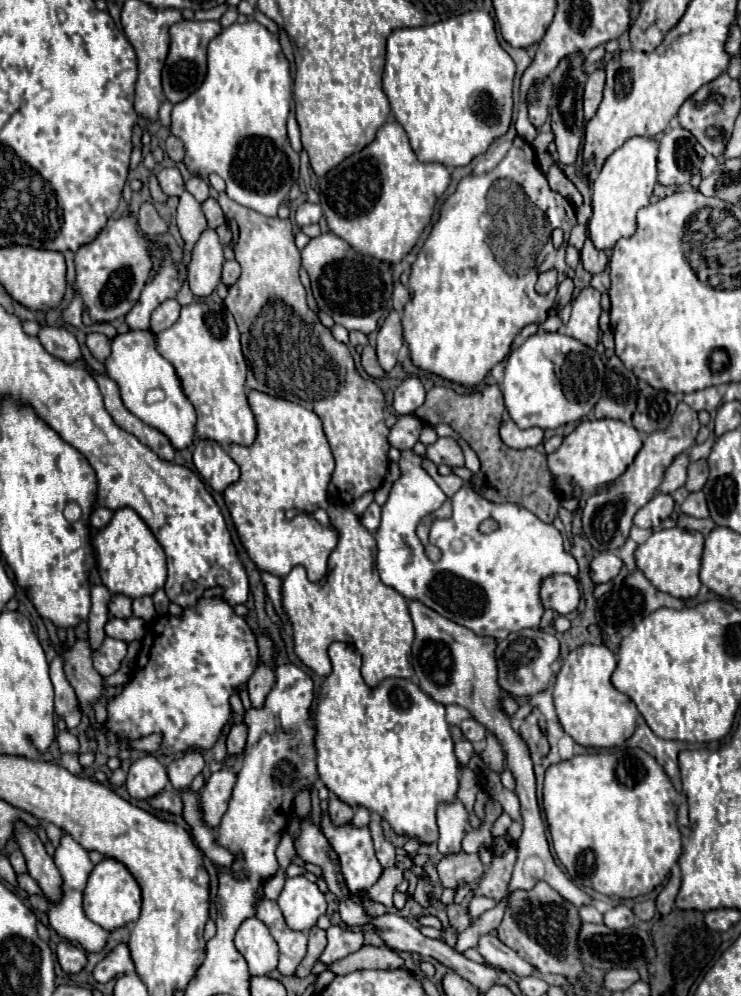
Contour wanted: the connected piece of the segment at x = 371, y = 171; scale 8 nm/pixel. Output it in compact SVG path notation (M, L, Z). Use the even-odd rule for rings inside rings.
M386 122L378 128L376 138L362 152L348 156L342 164L320 178L320 206L328 220L328 228L344 238L352 248L384 260L388 264L400 262L418 242L422 230L428 226L436 200L446 192L450 184L450 172L442 164L424 164L410 148L408 136L398 122Z

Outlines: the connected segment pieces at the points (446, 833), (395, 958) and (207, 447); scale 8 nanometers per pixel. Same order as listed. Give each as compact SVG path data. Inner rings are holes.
M454 800L450 804L442 802L436 812L436 820L438 820L438 832L440 832L438 852L440 854L460 852L462 850L460 844L470 820L470 812L466 810L466 806L460 800Z
M362 946L358 952L346 956L344 960L338 960L336 964L326 966L326 964L316 962L314 968L312 968L312 974L318 976L324 970L332 970L334 974L350 974L354 970L364 970L364 968L398 970L398 968L404 968L404 960L396 950L392 950L388 946L382 946L382 948Z
M204 438L196 440L192 456L198 474L214 492L224 492L228 484L240 478L240 470L236 462L214 440L204 440Z

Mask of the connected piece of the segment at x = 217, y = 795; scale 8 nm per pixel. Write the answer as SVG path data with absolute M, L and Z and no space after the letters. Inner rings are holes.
M222 768L214 772L204 790L202 790L202 808L204 808L204 820L212 828L216 828L228 808L228 800L232 796L232 788L236 784L236 770L234 768Z

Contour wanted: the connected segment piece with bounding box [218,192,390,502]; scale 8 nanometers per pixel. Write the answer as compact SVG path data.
M226 192L219 193L218 203L222 206L222 212L232 230L230 248L236 254L236 262L242 266L242 276L228 290L224 306L236 318L238 330L242 334L242 352L256 378L256 390L296 402L320 416L332 454L336 458L336 468L329 484L329 494L334 499L340 496L344 502L358 500L362 494L380 488L384 474L388 470L390 428L384 424L386 398L372 380L366 380L358 374L354 358L350 350L346 348L346 344L334 340L332 332L318 320L318 314L308 308L306 288L302 286L298 276L300 250L294 244L292 222L280 220L278 216L268 218L252 208L240 206L234 200L230 200Z

